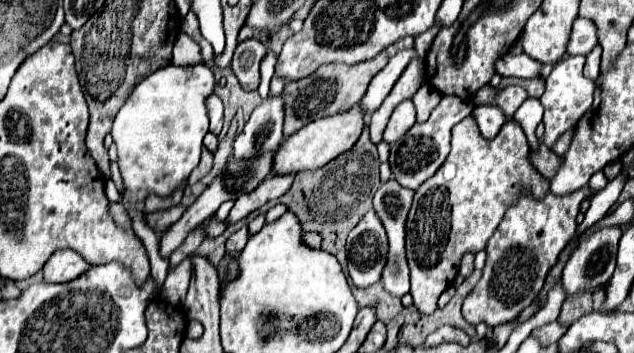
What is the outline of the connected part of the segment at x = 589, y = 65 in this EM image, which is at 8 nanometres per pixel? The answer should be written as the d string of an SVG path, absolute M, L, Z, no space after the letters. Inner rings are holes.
M596 46L588 56L586 56L586 66L584 66L584 74L590 80L596 80L600 76L600 54L602 50Z

